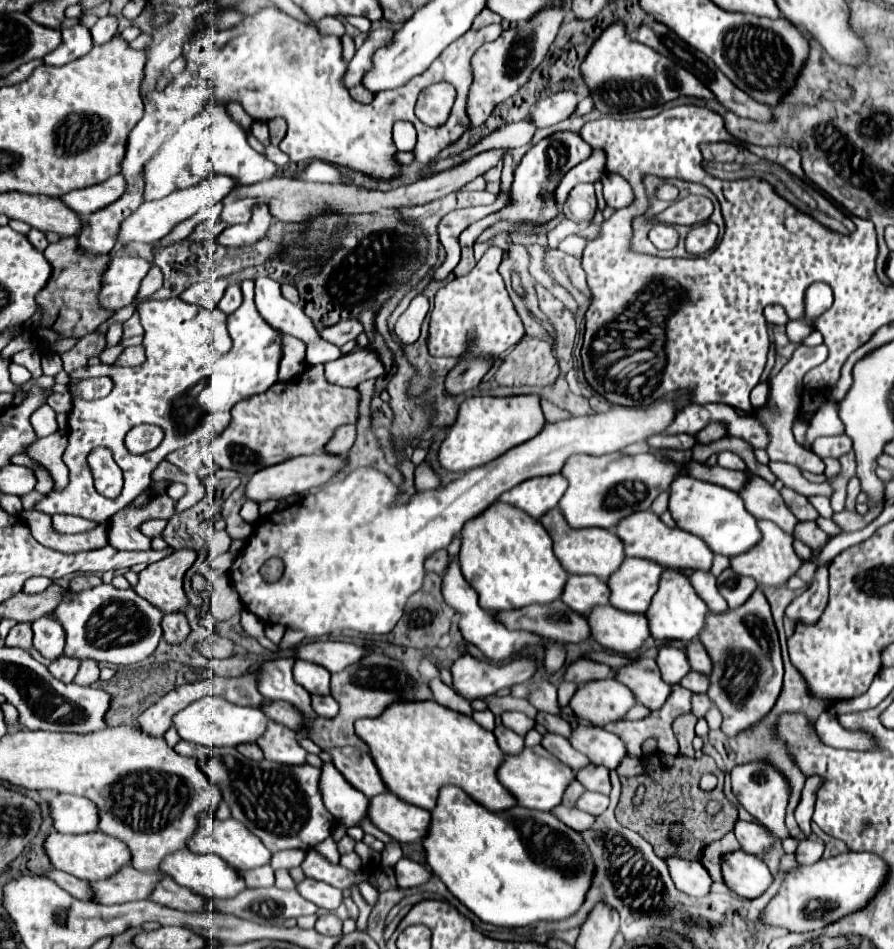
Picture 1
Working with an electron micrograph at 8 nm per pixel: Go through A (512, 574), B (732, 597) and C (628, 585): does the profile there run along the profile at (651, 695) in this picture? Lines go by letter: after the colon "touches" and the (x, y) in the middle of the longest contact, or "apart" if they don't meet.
A: apart
B: apart
C: apart

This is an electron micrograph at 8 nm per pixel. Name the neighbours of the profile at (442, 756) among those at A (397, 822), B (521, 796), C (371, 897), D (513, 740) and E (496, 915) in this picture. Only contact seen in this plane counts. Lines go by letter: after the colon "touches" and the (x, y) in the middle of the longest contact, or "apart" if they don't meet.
A: touches (407, 801)
B: touches (502, 784)
C: apart
D: touches (497, 743)
E: touches (470, 797)

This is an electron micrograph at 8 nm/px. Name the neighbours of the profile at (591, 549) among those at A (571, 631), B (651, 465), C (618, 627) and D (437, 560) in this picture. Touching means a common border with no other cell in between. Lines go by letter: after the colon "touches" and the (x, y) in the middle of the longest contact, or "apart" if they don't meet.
A: apart
B: touches (580, 528)
C: apart
D: apart

